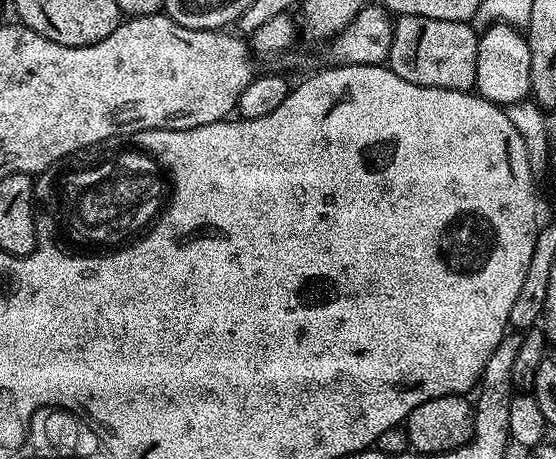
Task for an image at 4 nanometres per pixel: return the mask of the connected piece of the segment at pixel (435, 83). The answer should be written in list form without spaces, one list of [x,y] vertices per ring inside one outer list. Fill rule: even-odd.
[[[396,16],[386,64],[398,78],[418,86],[471,92],[476,86],[479,40],[477,29],[463,20]]]

